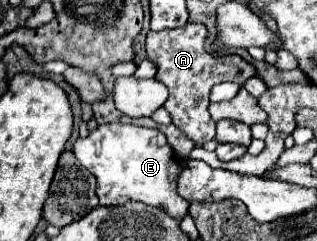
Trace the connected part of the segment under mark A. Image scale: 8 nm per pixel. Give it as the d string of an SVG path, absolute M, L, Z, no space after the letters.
M187 23L177 29L165 31L149 31L147 35L147 57L157 63L155 79L165 83L169 89L169 97L165 101L165 109L169 111L173 125L179 127L189 139L201 147L203 143L215 139L215 121L209 117L209 93L213 85L223 81L233 81L243 85L247 79L255 77L255 69L243 61L239 55L215 55L205 51L207 29L201 23Z

